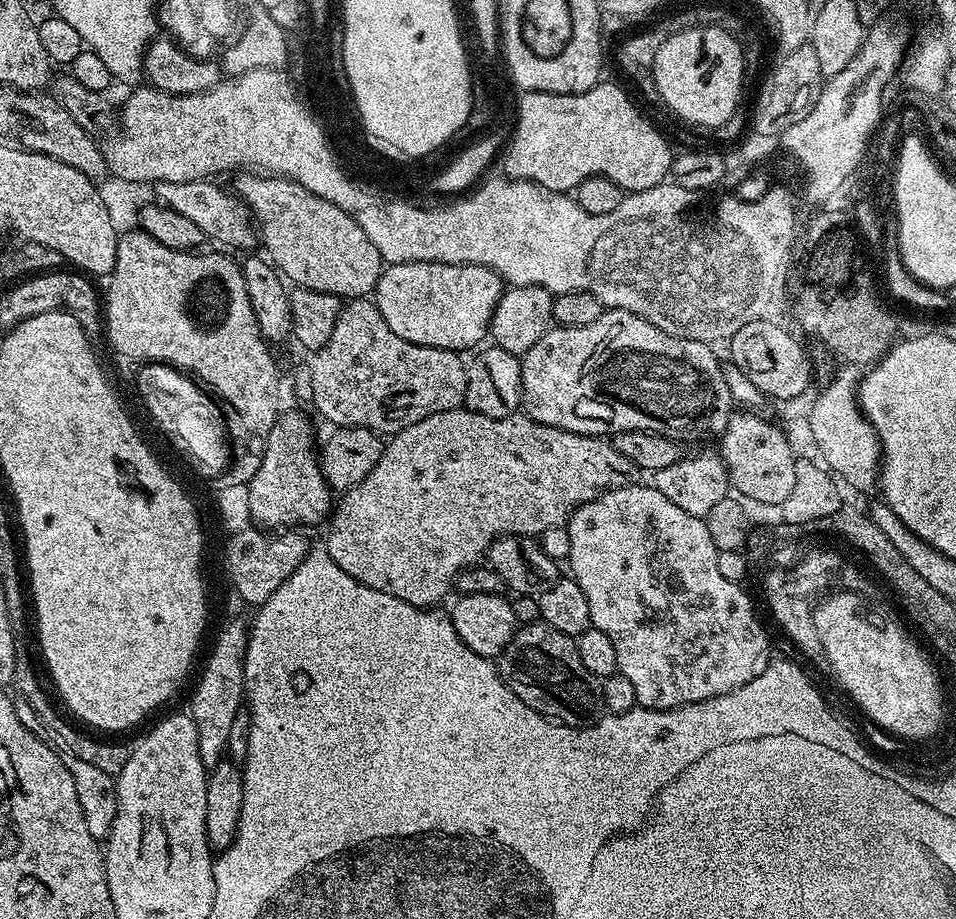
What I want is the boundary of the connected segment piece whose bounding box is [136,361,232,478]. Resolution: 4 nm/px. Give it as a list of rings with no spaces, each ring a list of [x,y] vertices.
[[[153,361],[149,364],[142,364],[137,370],[139,372],[136,376],[136,386],[141,395],[140,398],[157,426],[174,440],[175,448],[180,453],[185,454],[187,462],[200,475],[219,477],[228,467],[232,455],[225,418],[215,401],[190,376],[177,368],[170,367],[168,364]]]

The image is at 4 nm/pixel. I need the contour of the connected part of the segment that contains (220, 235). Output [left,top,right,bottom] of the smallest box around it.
[155,179,258,248]

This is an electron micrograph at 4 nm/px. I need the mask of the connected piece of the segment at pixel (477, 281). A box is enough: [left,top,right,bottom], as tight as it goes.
[374,262,506,354]

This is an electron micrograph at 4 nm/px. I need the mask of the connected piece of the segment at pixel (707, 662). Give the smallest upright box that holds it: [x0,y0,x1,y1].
[566,482,770,708]

